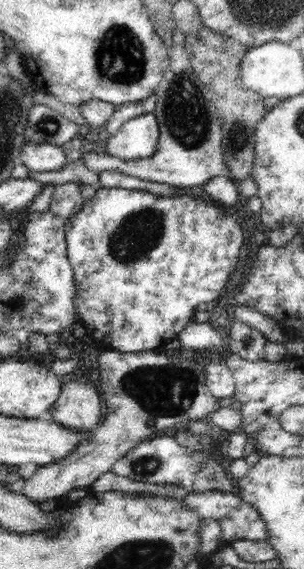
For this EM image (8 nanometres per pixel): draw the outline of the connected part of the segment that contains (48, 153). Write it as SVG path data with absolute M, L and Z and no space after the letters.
M28 141L19 158L29 171L55 171L69 163L62 147L51 142Z

